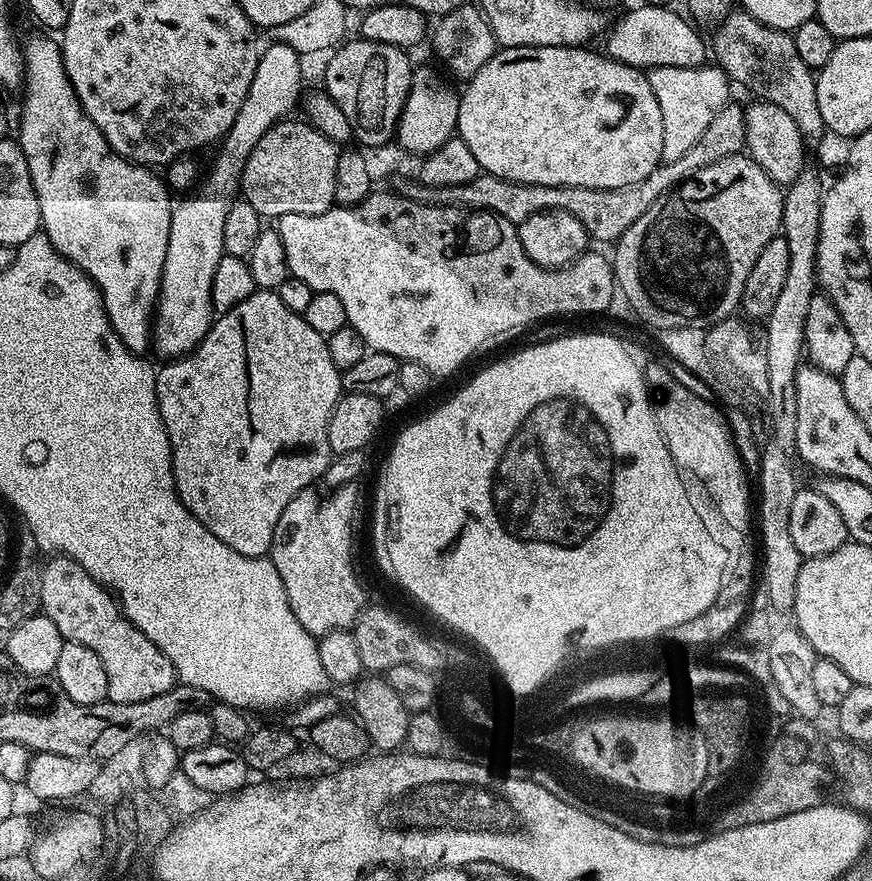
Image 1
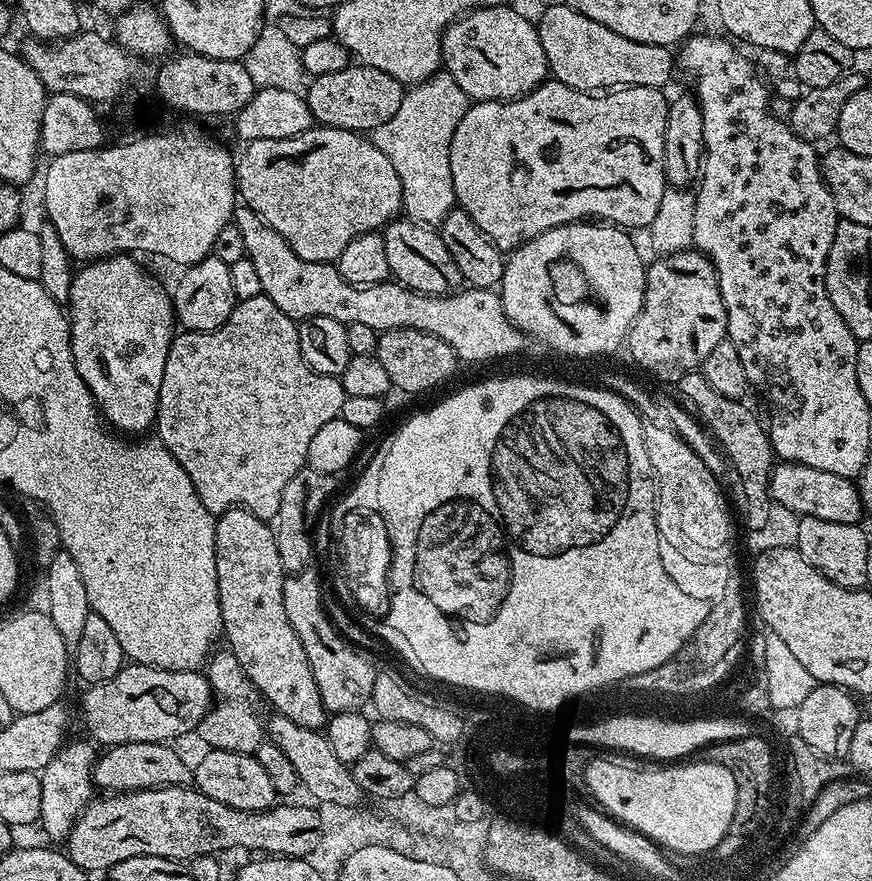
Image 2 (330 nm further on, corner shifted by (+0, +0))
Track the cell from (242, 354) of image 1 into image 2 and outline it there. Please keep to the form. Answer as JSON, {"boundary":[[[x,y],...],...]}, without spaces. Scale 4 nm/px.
{"boundary":[[[261,294],[239,301],[230,318],[226,318],[226,322],[218,330],[181,331],[173,335],[172,345],[166,358],[166,370],[162,374],[162,390],[156,407],[154,432],[160,443],[166,446],[166,450],[170,450],[174,458],[178,458],[182,470],[190,474],[190,482],[194,482],[194,490],[198,490],[198,498],[208,512],[219,514],[225,512],[227,508],[245,508],[250,510],[250,514],[271,521],[278,514],[278,506],[282,502],[282,490],[286,490],[286,482],[290,482],[290,478],[294,478],[294,474],[301,472],[308,463],[310,438],[314,438],[314,434],[318,434],[318,430],[322,430],[326,422],[339,417],[344,397],[344,387],[337,377],[318,374],[309,366],[306,358],[302,358],[302,350],[298,346],[297,321],[282,314],[282,310],[278,310],[278,306],[274,306],[274,302],[270,302],[268,296]]]}

